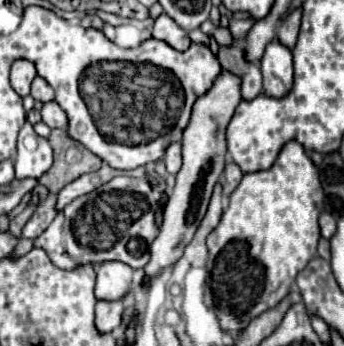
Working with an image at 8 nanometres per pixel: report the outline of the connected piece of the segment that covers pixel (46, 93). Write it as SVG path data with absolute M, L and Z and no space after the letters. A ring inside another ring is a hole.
M35 77L33 83L31 83L31 97L41 101L41 103L53 101L53 89L51 89L51 85L43 77Z

